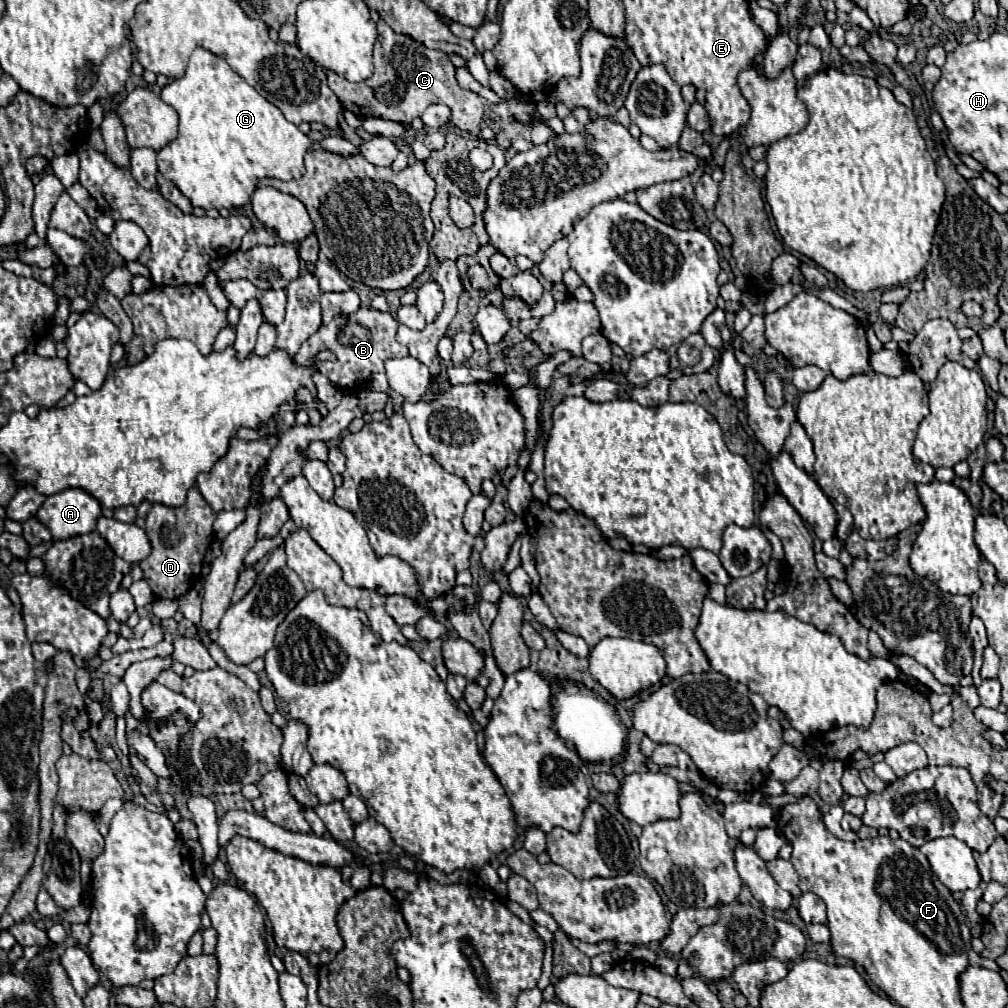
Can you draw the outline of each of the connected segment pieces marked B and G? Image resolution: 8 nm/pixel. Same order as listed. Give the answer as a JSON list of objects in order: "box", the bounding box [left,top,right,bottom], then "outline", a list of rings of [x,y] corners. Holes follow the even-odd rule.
[{"box":[295,307,407,391],"outline":[[[361,307],[349,317],[335,317],[327,327],[319,327],[295,353],[295,363],[301,367],[315,367],[321,371],[335,387],[343,391],[357,391],[363,387],[373,373],[383,373],[383,363],[393,357],[407,357],[407,347],[399,345],[395,339],[399,323],[383,311]],[[323,349],[329,349],[335,355],[335,361],[315,361],[315,355]]]},{"box":[157,47,311,207],"outline":[[[197,47],[187,63],[185,75],[181,79],[169,81],[169,85],[161,91],[161,99],[177,111],[179,135],[157,153],[159,173],[169,179],[195,207],[243,207],[245,203],[249,203],[259,179],[275,177],[281,181],[291,181],[303,177],[303,157],[311,147],[311,139],[301,133],[297,125],[287,121],[273,103],[269,103],[245,79],[241,79],[223,57],[217,57],[203,47]]]}]

